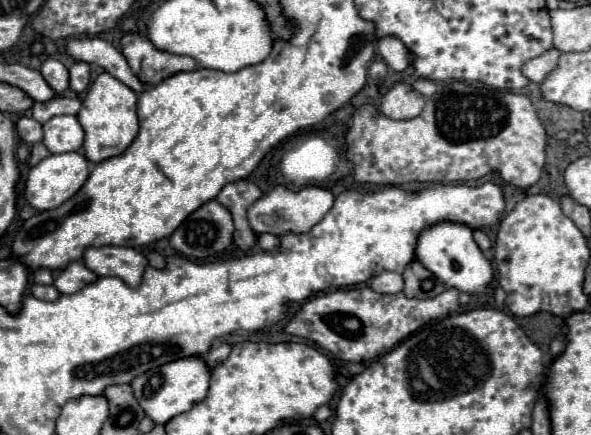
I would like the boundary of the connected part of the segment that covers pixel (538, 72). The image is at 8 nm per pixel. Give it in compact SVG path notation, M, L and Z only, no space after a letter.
M549 48L547 52L543 52L541 56L533 58L533 60L527 60L523 64L523 72L525 72L525 78L529 78L531 82L539 84L557 64L557 58L559 58L559 52L555 48Z

